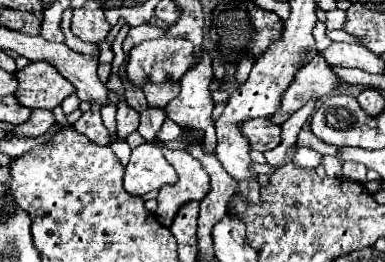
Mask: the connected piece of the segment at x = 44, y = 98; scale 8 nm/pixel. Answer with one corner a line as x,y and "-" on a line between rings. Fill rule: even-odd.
28,63
22,71
16,71
16,77
20,83
16,97
30,109
54,109
74,93
74,85
46,63

